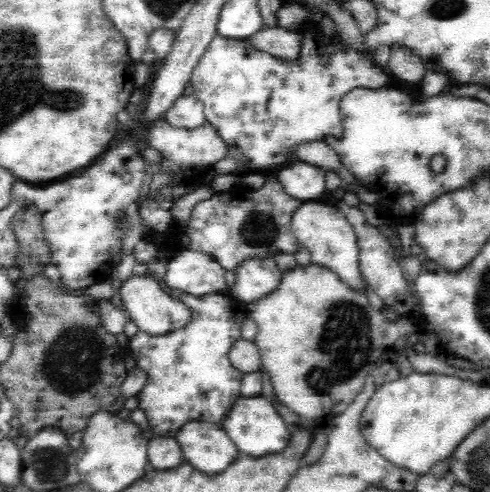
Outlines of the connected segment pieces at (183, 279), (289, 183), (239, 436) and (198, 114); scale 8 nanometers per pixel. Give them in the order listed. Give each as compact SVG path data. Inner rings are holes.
M183 248L168 264L164 285L192 296L227 293L224 275L227 271L216 257L201 250Z
M296 161L290 168L278 172L277 180L286 194L303 201L322 201L327 193L326 170L311 164Z
M263 395L238 398L220 427L226 431L230 440L234 441L240 455L250 455L256 458L277 455L278 452L284 451L290 442L290 427L274 409L273 403L270 403Z
M193 94L182 95L169 106L165 119L169 122L170 127L176 129L179 134L186 129L199 128L205 121L203 102Z

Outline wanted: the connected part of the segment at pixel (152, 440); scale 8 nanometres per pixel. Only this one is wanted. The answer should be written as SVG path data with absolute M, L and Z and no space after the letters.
M149 436L147 459L150 469L156 471L176 469L184 462L182 454L182 449L175 438Z

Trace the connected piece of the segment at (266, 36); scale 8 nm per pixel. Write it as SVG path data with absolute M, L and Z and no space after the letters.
M276 26L260 30L256 35L238 40L244 48L250 46L260 53L269 53L272 57L294 61L300 57L303 34L295 34L288 29Z

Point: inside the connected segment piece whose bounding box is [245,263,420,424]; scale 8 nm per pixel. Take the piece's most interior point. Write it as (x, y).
(317, 339)

